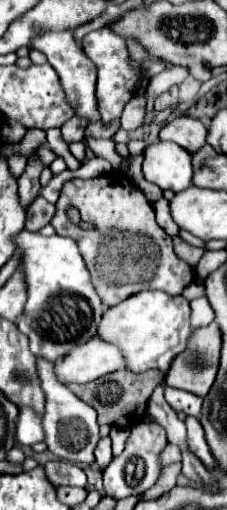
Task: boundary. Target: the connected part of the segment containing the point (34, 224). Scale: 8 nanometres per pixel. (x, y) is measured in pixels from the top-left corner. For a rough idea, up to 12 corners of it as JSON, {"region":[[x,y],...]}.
{"region":[[37,195],[27,207],[27,229],[39,231],[55,215],[51,205]]}

